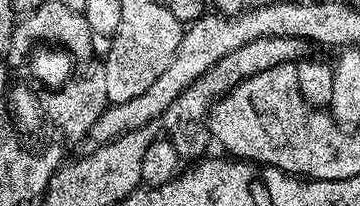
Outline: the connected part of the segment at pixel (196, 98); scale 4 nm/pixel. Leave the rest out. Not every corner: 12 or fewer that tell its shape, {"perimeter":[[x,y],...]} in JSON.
{"perimeter":[[264,36],[228,52],[162,113],[179,159],[211,145],[210,108],[253,74],[297,63],[308,42]]}

